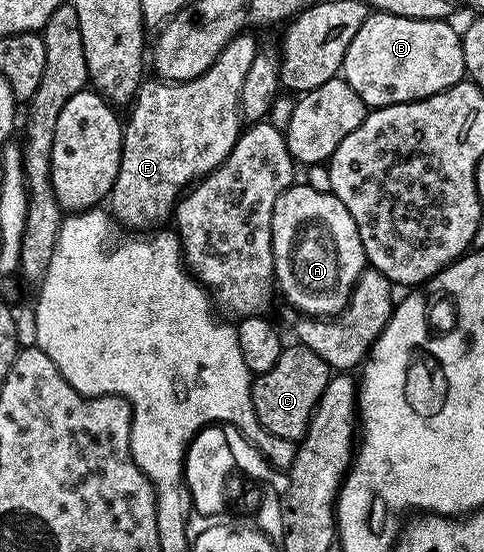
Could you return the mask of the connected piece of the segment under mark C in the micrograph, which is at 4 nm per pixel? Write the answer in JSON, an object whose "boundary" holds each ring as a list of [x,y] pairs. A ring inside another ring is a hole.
{"boundary":[[[302,345],[284,346],[281,357],[277,357],[277,365],[263,375],[255,375],[251,380],[251,396],[253,397],[253,413],[257,413],[257,421],[269,433],[282,439],[302,439],[307,432],[309,421],[317,409],[317,401],[321,401],[321,393],[325,393],[325,385],[329,385],[333,369],[313,349]]]}

